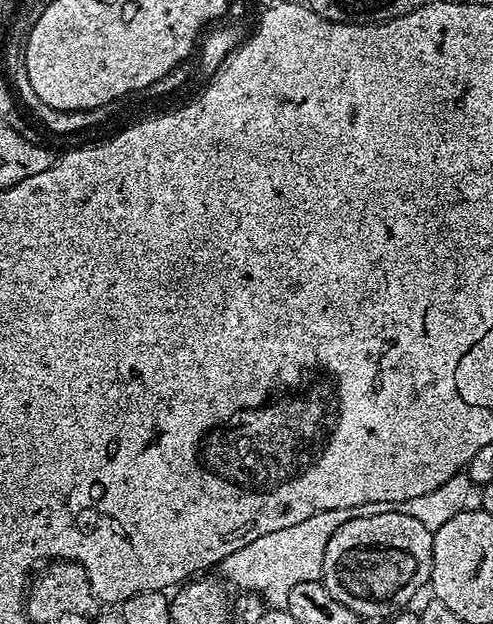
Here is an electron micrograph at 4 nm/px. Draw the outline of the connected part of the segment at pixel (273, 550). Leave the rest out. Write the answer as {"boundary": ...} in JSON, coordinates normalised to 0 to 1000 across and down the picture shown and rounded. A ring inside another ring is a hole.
{"boundary":[[[953,760],[921,761],[903,777],[886,777],[878,790],[854,790],[854,796],[838,796],[811,806],[742,806],[730,813],[708,816],[667,816],[651,822],[635,822],[635,829],[619,829],[619,835],[602,835],[602,841],[586,841],[586,848],[562,848],[562,854],[538,854],[538,861],[521,861],[521,867],[505,867],[505,873],[489,873],[481,886],[465,886],[448,904],[452,921],[487,949],[517,947],[531,957],[544,974],[580,974],[586,963],[586,944],[594,938],[611,938],[611,931],[643,934],[655,925],[659,899],[659,873],[667,873],[667,861],[700,841],[700,835],[724,829],[748,829],[765,822],[789,822],[799,816],[805,822],[822,822],[840,829],[880,854],[911,835],[911,829],[927,829],[927,822],[949,817],[947,798],[955,793],[959,776]]]}

